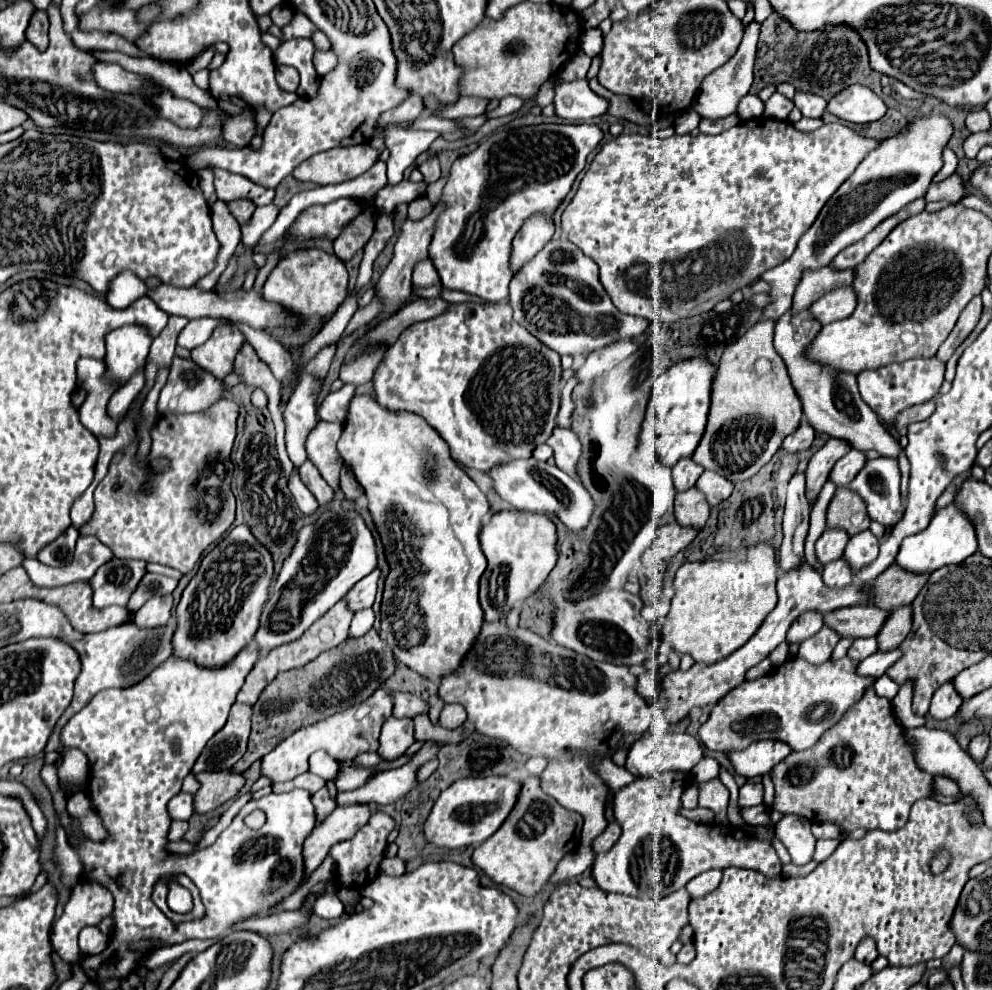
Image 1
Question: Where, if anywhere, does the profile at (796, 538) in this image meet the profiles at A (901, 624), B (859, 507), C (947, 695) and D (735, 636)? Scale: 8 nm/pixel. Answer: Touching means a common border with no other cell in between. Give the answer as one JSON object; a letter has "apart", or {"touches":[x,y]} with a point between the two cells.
{"A":"apart","B":"apart","C":"apart","D":{"touches":[777,562]}}

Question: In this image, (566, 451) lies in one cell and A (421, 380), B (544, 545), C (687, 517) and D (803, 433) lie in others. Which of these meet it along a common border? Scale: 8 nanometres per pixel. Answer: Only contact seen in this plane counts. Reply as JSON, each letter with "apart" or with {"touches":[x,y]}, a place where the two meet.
{"A":{"touches":[551,433]},"B":"apart","C":"apart","D":"apart"}

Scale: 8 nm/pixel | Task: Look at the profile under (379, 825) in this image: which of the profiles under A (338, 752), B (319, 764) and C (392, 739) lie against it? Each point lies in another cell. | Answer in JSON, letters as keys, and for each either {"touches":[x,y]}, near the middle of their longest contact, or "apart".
{"A":"apart","B":"apart","C":"apart"}

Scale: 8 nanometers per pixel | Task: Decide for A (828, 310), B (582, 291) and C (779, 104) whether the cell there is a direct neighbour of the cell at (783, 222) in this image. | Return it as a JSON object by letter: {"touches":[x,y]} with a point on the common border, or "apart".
{"A":"apart","B":{"touches":[601,282]},"C":{"touches":[774,117]}}

